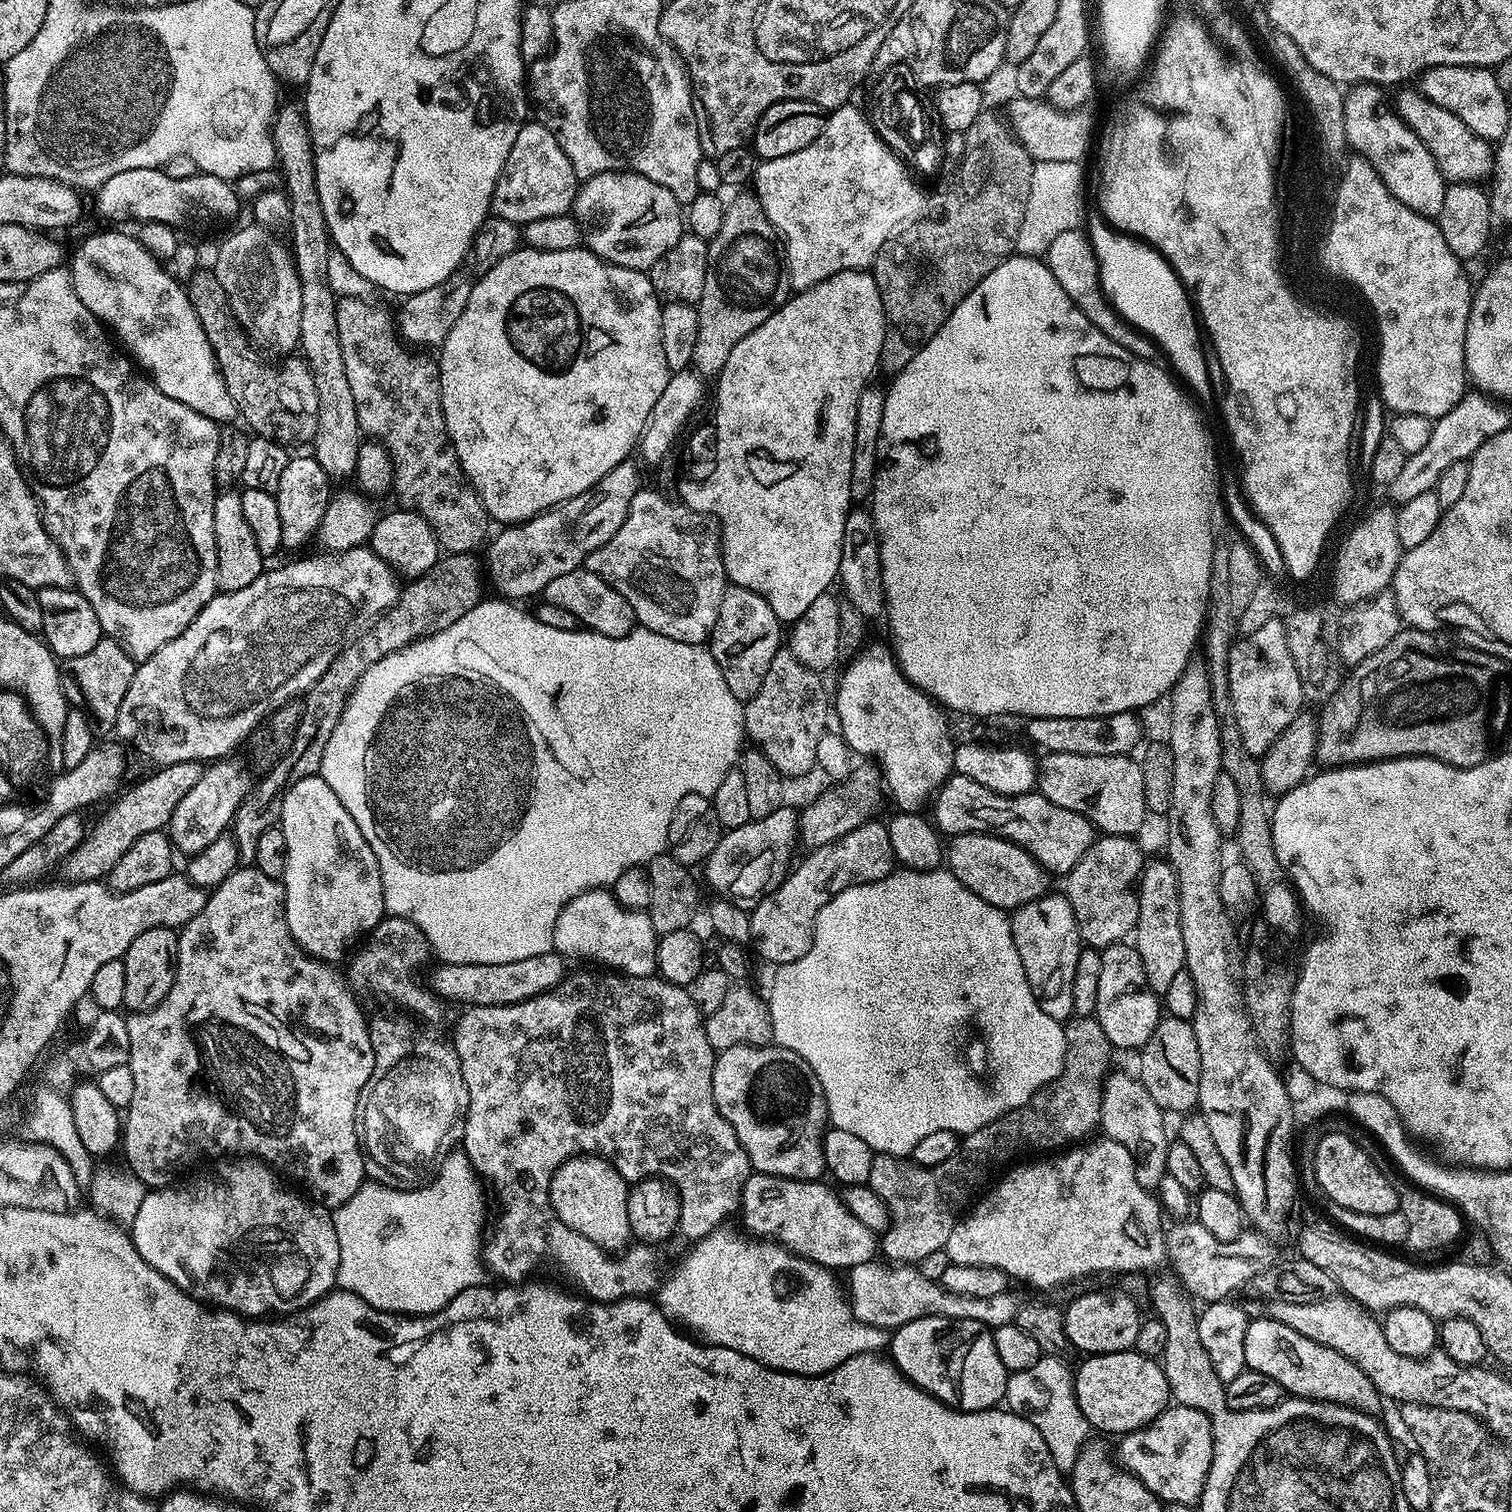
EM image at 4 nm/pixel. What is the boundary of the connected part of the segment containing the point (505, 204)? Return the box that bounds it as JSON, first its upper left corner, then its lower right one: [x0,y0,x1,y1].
[491,122,577,226]

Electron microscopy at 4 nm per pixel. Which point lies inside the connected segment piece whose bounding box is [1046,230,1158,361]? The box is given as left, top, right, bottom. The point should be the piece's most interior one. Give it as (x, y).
(1072, 259)

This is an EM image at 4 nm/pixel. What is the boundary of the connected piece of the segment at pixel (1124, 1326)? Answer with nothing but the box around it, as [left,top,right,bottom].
[1063,1292,1142,1356]

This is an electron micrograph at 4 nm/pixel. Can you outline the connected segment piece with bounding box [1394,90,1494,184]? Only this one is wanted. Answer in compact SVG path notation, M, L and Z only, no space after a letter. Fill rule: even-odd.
M1419 90L1398 93L1394 96L1394 106L1404 121L1418 134L1426 150L1430 150L1445 181L1470 184L1483 181L1483 176L1488 178L1493 175L1493 145L1482 139L1470 126L1466 126L1466 122L1462 122L1458 114L1450 114L1450 110L1430 102Z

